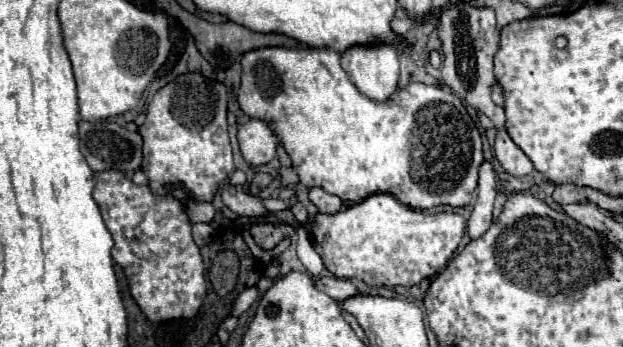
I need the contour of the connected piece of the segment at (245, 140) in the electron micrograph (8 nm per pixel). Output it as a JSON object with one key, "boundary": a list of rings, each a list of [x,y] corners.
{"boundary":[[[252,118],[238,128],[238,144],[248,164],[262,166],[276,156],[280,140],[266,120]]]}

